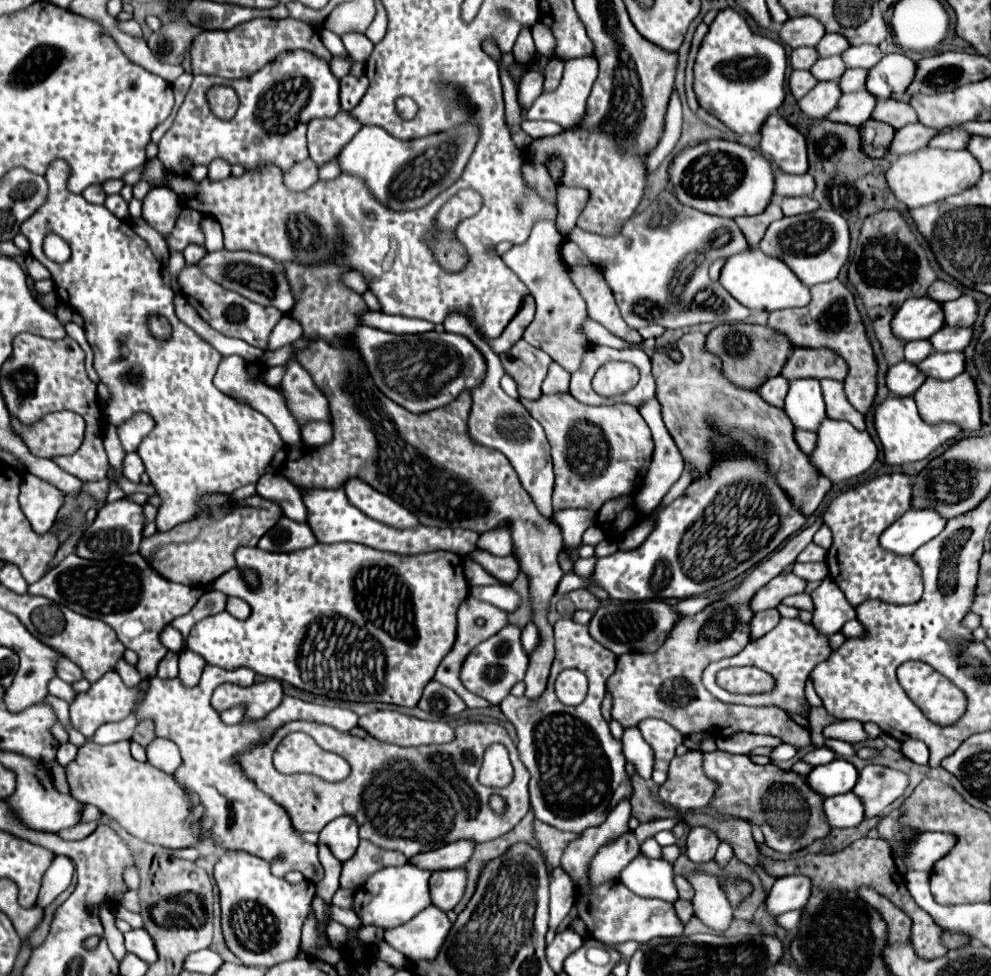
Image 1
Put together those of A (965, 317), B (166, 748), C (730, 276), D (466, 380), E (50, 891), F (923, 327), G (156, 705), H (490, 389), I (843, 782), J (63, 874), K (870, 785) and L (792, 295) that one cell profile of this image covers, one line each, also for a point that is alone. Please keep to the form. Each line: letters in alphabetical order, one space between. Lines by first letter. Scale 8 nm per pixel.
A
B
C L
D
E J
F
G
H
I
K

